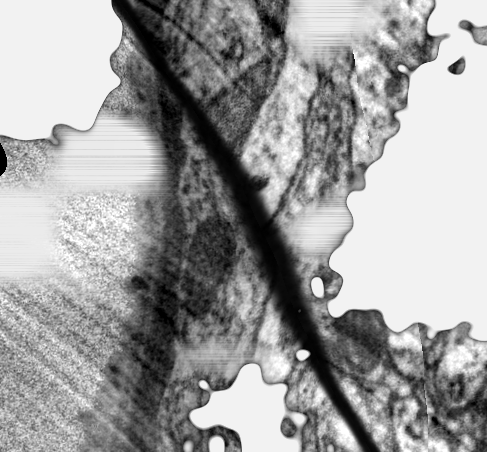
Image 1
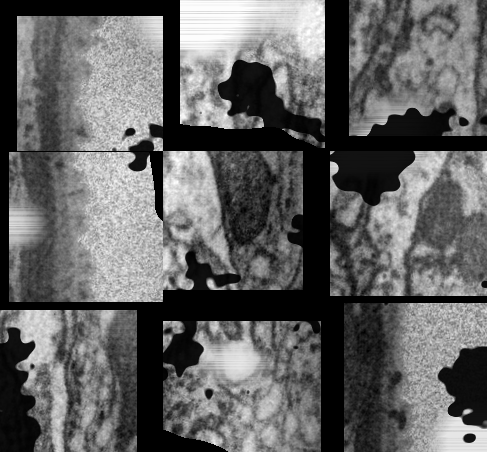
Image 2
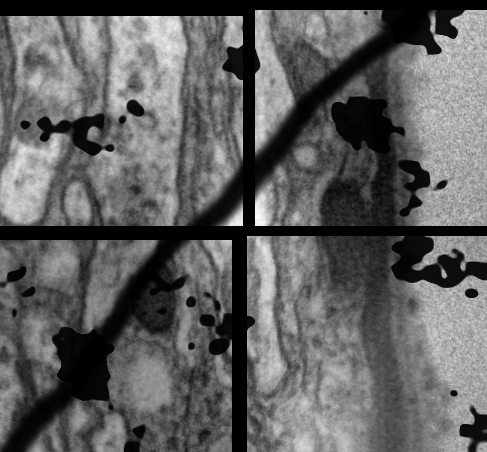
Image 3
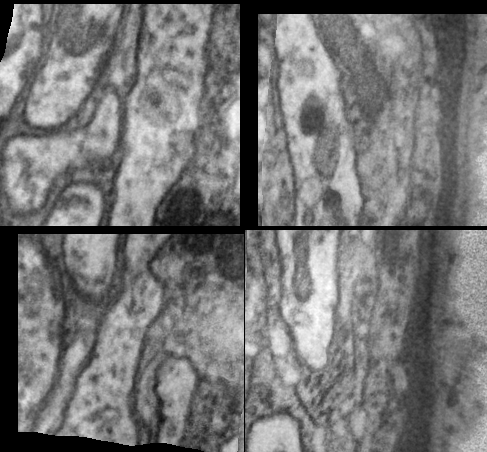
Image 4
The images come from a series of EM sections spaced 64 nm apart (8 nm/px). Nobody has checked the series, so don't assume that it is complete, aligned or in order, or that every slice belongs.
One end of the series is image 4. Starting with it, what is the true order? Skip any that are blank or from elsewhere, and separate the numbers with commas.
4, 1, 3, 2

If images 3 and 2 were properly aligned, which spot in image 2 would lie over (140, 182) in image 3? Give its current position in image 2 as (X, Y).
(440, 86)

